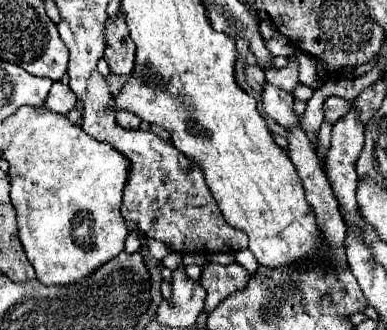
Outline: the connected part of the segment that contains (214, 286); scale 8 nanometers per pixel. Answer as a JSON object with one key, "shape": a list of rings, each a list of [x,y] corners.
{"shape":[[[232,262],[228,266],[206,264],[200,276],[200,282],[208,292],[204,310],[212,312],[226,296],[242,290],[248,284],[248,280],[250,280],[250,272],[238,262]]]}

